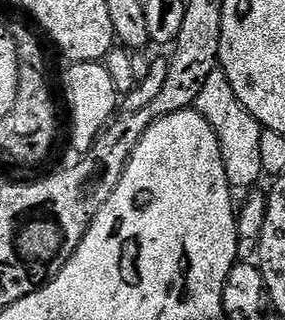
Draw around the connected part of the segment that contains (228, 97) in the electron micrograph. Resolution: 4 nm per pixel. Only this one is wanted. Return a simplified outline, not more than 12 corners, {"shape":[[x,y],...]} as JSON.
{"shape":[[221,68],[194,109],[221,144],[226,179],[239,190],[262,179],[262,126]]}

